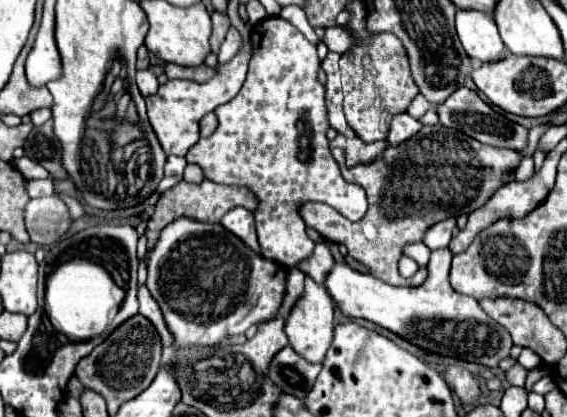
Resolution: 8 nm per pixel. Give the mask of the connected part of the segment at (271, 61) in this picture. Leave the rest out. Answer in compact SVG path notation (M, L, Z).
M280 16L266 18L252 28L252 46L254 54L242 90L236 98L216 108L216 132L210 138L202 138L186 154L186 160L190 164L198 164L204 172L204 178L210 182L226 186L246 186L248 190L252 190L258 198L254 218L262 254L268 260L280 262L282 266L296 266L314 250L314 242L306 236L306 224L298 214L300 204L304 204L306 200L328 202L348 220L356 222L368 210L367 196L358 184L350 184L340 176L338 164L330 154L326 138L328 118L324 104L324 86L318 80L320 60L316 46L312 46L298 28L294 28Z

